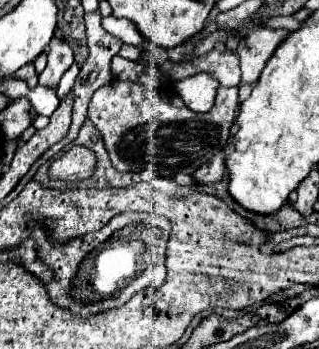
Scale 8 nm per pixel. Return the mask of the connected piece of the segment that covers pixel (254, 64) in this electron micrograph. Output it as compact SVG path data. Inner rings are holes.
M263 27L253 29L253 31L249 33L249 37L245 37L243 41L239 41L236 49L239 61L241 61L241 83L239 83L239 87L251 85L251 83L255 83L255 81L259 79L261 69L265 67L265 63L269 61L269 57L275 53L275 49L281 45L281 41L287 37L287 33L289 33L287 29Z

